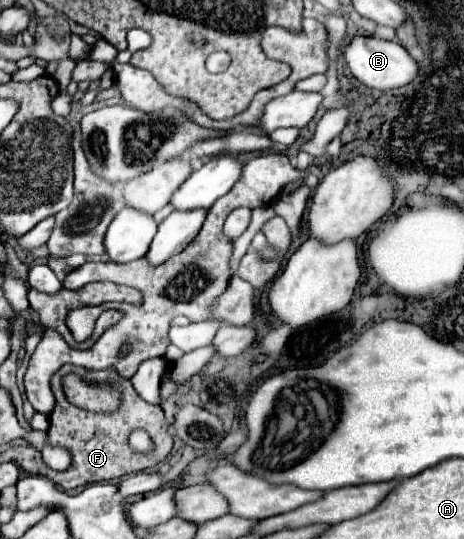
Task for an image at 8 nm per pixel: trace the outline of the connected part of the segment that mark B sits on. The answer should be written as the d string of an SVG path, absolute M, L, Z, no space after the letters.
M353 37L343 51L343 61L357 81L369 89L389 91L411 83L417 75L415 59L395 41L383 41L377 37Z

